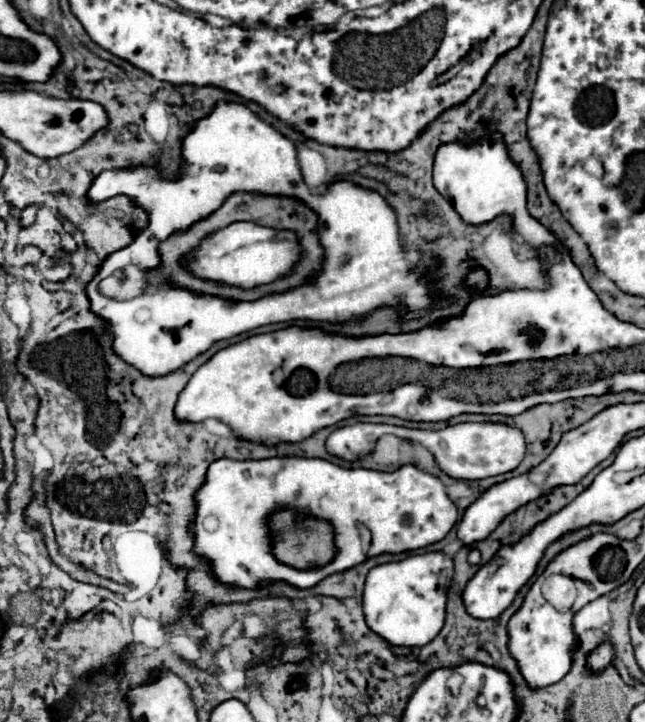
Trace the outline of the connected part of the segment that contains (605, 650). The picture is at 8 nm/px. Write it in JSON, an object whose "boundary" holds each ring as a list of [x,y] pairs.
{"boundary":[[[604,639],[596,649],[592,649],[586,657],[586,667],[590,669],[590,673],[598,675],[602,673],[602,669],[606,669],[606,665],[610,665],[616,657],[616,651],[614,651],[614,645],[610,639]]]}

